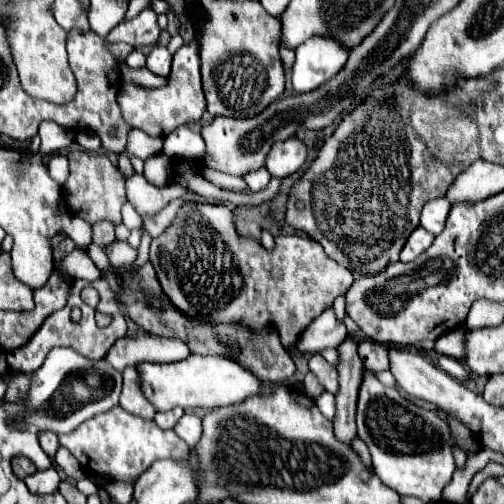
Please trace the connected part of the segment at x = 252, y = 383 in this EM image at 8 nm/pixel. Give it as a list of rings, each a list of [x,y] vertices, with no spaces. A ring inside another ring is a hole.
[[[195,356],[171,364],[137,364],[141,378],[141,388],[147,400],[155,406],[157,412],[167,412],[175,406],[181,408],[217,408],[243,402],[245,398],[259,392],[261,380],[257,380],[249,370],[239,366],[235,360],[223,356]]]

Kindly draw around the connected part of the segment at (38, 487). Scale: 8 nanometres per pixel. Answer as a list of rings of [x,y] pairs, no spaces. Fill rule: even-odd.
[[[53,466],[47,470],[37,470],[35,474],[25,478],[25,484],[33,494],[51,494],[57,490],[59,482],[61,482],[61,478]]]

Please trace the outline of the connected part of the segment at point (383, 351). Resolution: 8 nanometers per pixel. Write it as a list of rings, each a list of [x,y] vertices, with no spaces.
[[[361,340],[359,342],[359,358],[363,360],[365,368],[371,368],[373,372],[389,370],[387,360],[387,346],[373,342],[373,340]]]

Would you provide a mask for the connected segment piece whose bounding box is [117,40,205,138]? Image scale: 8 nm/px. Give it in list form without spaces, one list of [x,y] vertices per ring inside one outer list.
[[[197,40],[189,46],[181,46],[173,56],[171,74],[163,88],[139,88],[133,84],[121,84],[119,88],[119,108],[125,122],[131,128],[141,128],[151,136],[165,138],[179,126],[199,122],[205,112],[205,96],[201,88],[201,74],[199,74],[199,54],[197,54]]]

